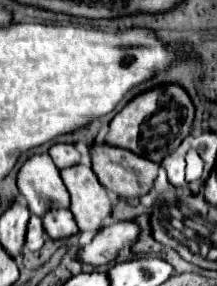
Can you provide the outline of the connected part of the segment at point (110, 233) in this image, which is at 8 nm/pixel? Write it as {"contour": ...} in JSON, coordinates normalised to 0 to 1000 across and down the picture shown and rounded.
{"contour":[[[599,769],[535,776],[470,811],[452,811],[396,860],[350,881],[350,902],[378,923],[461,930],[516,916],[562,867],[599,867],[636,832],[636,790]]]}

